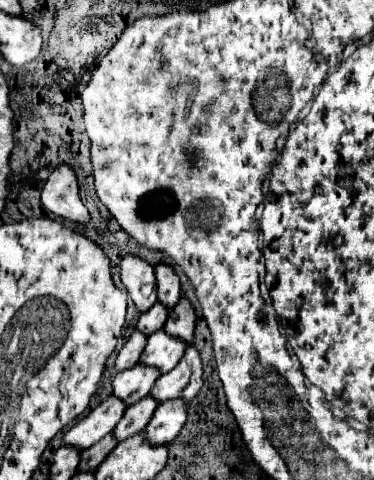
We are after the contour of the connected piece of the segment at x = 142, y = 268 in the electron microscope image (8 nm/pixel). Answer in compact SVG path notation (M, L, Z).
M124 255L120 261L120 269L122 269L122 283L130 299L136 303L140 313L148 311L156 303L154 267L140 257Z

